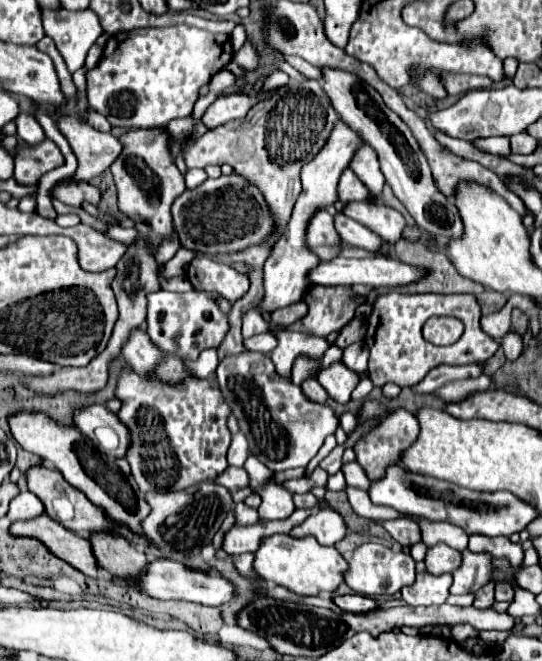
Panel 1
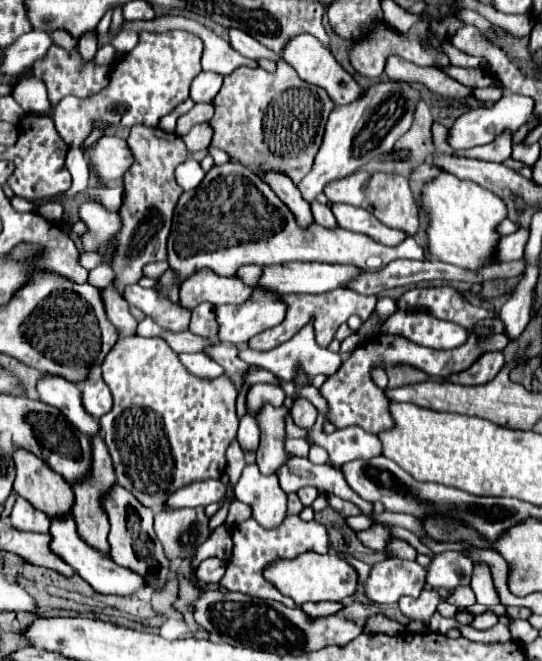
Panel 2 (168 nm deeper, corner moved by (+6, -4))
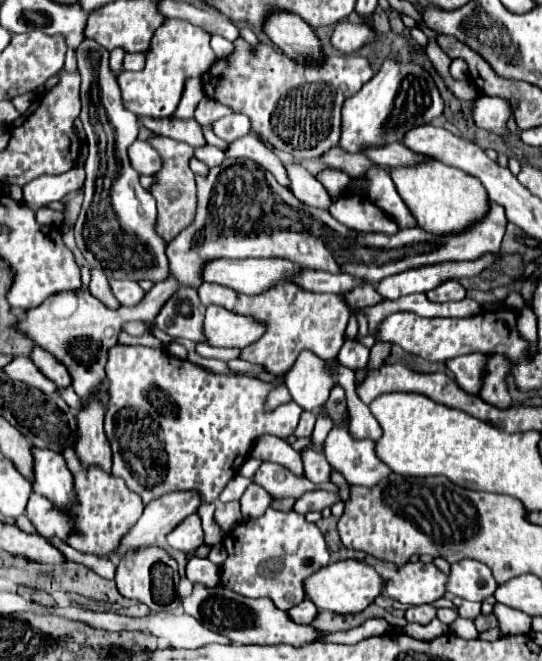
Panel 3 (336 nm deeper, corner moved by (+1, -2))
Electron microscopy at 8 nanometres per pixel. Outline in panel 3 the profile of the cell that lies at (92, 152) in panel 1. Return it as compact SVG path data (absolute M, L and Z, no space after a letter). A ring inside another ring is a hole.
M134 141L134 145L130 145L130 163L140 175L152 175L162 169L162 157L146 141Z

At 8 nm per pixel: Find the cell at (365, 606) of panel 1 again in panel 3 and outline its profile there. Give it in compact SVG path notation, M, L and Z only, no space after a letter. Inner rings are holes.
M304 599L302 603L298 603L292 609L288 609L288 617L294 623L300 623L300 625L310 625L312 619L316 617L316 613L318 613L318 609L314 607L314 603L310 599Z

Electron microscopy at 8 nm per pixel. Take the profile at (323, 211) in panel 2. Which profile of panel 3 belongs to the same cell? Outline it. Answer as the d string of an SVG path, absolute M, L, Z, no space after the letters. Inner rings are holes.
M284 163L288 181L290 181L290 191L294 193L294 197L298 201L304 201L306 205L312 207L320 207L320 209L328 209L332 199L326 193L326 189L322 187L322 183L302 165L302 163Z

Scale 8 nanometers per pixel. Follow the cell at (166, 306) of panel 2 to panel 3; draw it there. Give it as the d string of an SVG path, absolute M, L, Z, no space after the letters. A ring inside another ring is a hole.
M112 279L110 289L112 289L114 297L120 301L120 305L136 305L144 297L144 291L136 281Z

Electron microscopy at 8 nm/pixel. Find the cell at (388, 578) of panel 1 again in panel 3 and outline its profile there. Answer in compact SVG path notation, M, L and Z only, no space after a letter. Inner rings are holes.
M416 561L406 563L398 571L398 577L386 583L384 591L402 605L424 605L446 595L446 581L448 575L444 575L436 565Z

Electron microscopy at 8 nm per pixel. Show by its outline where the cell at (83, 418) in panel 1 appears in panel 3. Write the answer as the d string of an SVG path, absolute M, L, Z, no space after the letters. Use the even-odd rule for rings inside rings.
M34 345L32 347L32 355L30 359L38 365L38 369L42 369L42 373L46 373L46 377L50 377L58 387L68 387L72 383L68 371L64 369L64 365L50 353L46 353L42 347Z

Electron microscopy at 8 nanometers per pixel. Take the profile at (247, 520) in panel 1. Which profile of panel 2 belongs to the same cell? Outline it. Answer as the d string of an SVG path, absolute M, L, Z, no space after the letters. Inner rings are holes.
M289 515L285 523L281 523L281 527L275 527L275 529L263 529L255 519L247 519L233 529L233 555L227 561L227 571L223 579L219 581L219 585L227 587L229 591L239 591L239 593L261 597L261 599L275 599L285 603L287 607L295 607L295 603L289 597L285 597L283 593L277 593L275 587L269 585L269 581L265 581L263 577L265 563L271 563L273 559L279 559L279 557L289 559L293 555L299 555L301 551L327 553L327 549L329 549L327 529L315 519L303 521L299 519L299 515Z

